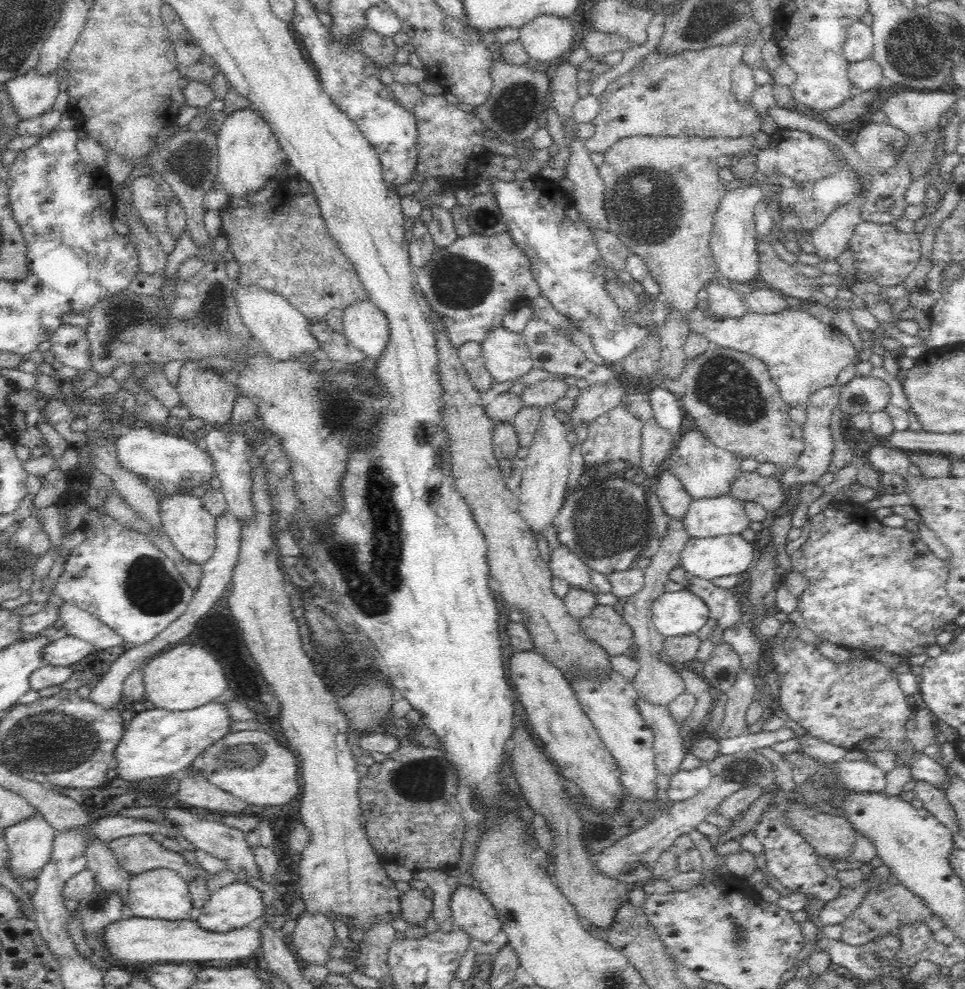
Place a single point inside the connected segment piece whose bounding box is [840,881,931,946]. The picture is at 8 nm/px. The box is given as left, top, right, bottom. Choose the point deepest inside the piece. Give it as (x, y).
(885, 907)

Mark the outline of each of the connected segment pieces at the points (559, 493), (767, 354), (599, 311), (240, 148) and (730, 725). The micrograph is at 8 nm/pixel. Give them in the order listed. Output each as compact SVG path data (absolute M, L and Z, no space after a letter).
M555 402L540 407L541 422L531 445L528 447L521 490L517 496L520 512L535 536L553 524L553 520L562 508L567 496L566 484L569 477L570 454L574 448L568 442L566 435L569 430L557 416L558 413Z
M697 308L689 314L690 330L703 334L713 345L746 353L762 361L773 378L774 384L778 387L783 401L789 407L794 406L794 404L804 405L806 400L810 398L810 394L814 394L826 386L834 385L838 374L846 366L850 366L856 358L856 350L844 333L832 325L820 322L802 309L788 308L771 315L746 313L742 318L726 320L706 318L702 314L703 311Z
M538 175L524 182L516 179L510 182L497 179L490 190L503 217L506 232L512 237L514 244L519 246L530 259L532 273L540 286L541 296L546 298L576 329L588 334L595 351L598 356L604 358L604 362L622 361L630 352L634 352L642 344L642 340L645 340L646 327L625 320L615 300L610 297L604 277L606 268L593 228L589 226L584 216L576 211L571 193L560 186L557 177Z
M250 108L244 110L236 110L229 114L222 125L220 135L218 135L218 183L222 186L221 190L226 193L228 202L230 199L241 198L246 199L247 195L252 196L267 186L268 182L278 178L279 167L283 161L287 160L286 152L279 146L272 130L266 124L266 121L258 115L258 113Z
M740 669L736 684L728 690L728 701L723 721L715 732L713 738L734 738L746 734L748 725L745 720L746 711L754 700L757 680L748 671Z

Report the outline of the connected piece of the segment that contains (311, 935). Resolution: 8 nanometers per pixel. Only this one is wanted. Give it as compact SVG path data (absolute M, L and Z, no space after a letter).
M306 911L297 913L297 925L291 935L296 956L304 960L307 966L318 964L327 966L336 957L331 955L331 948L336 945L334 941L334 924L324 914L311 916Z

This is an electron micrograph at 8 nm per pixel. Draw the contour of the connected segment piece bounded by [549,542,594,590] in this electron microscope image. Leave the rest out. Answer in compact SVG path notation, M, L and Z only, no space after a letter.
M561 542L551 550L549 569L552 577L569 581L571 587L594 589L588 577L589 566Z

